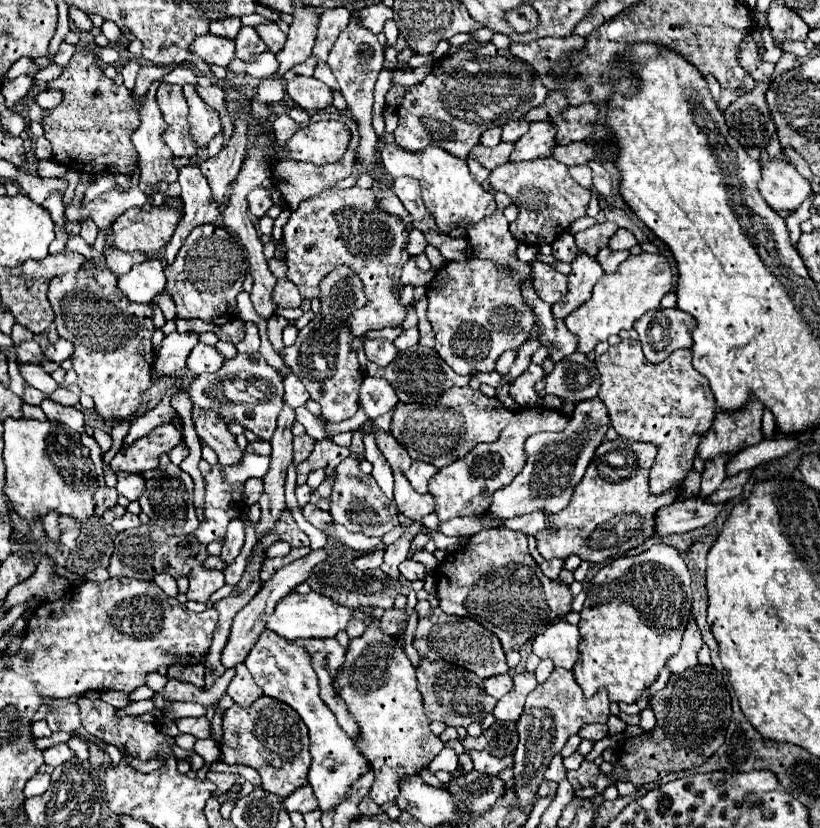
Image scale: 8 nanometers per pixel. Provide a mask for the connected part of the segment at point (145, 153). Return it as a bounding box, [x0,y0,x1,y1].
[132,80,178,204]

